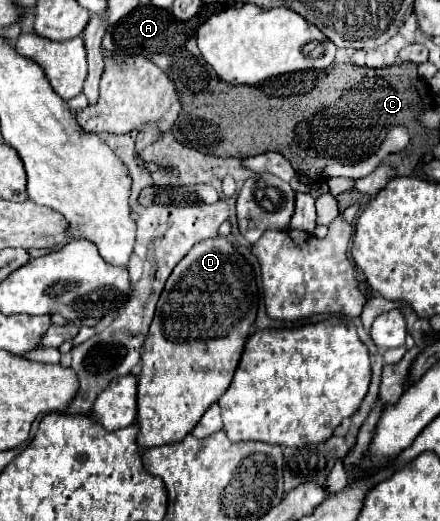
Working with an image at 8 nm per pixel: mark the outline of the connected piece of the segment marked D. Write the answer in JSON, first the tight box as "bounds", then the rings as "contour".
{"bounds":[137,237,259,449],"contour":[[[213,237],[199,241],[177,263],[159,297],[155,319],[143,345],[141,375],[137,379],[137,445],[151,449],[171,445],[183,439],[199,423],[201,415],[227,391],[237,363],[243,353],[245,339],[257,315],[259,289],[251,265],[231,247],[229,241]]]}

